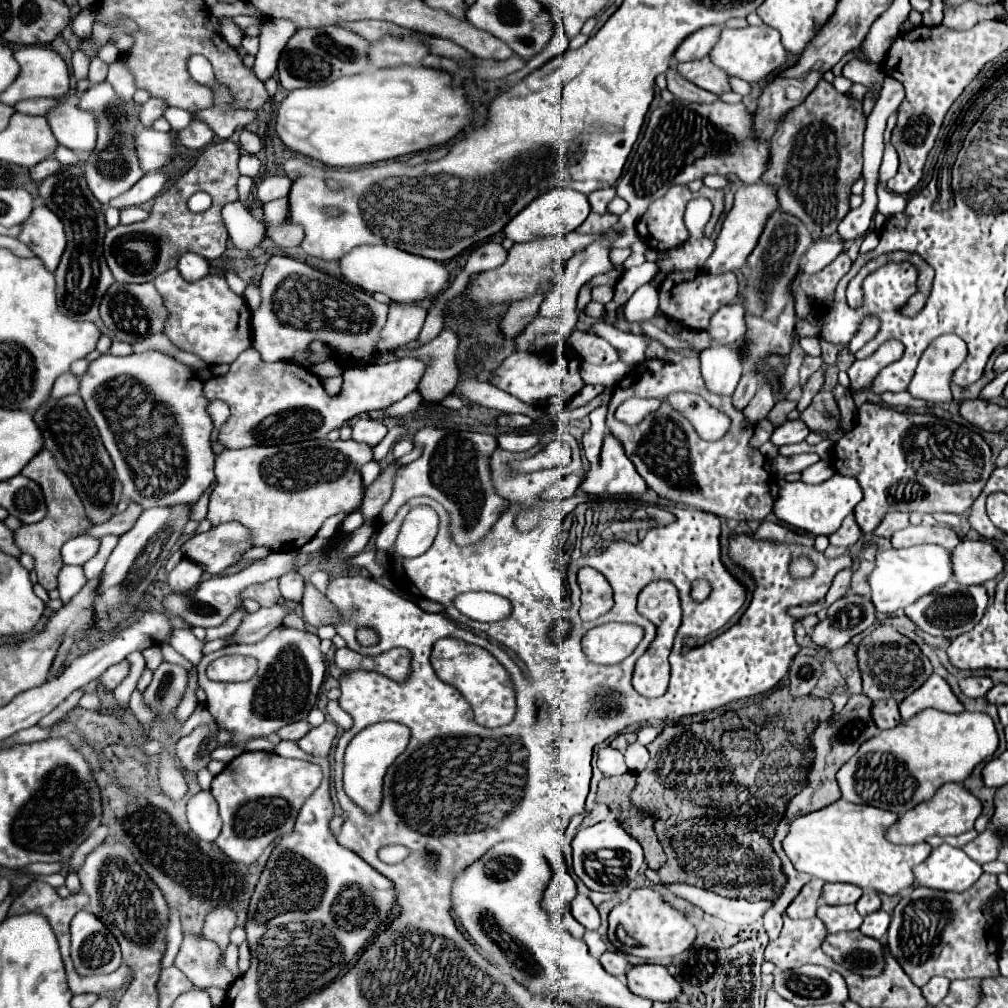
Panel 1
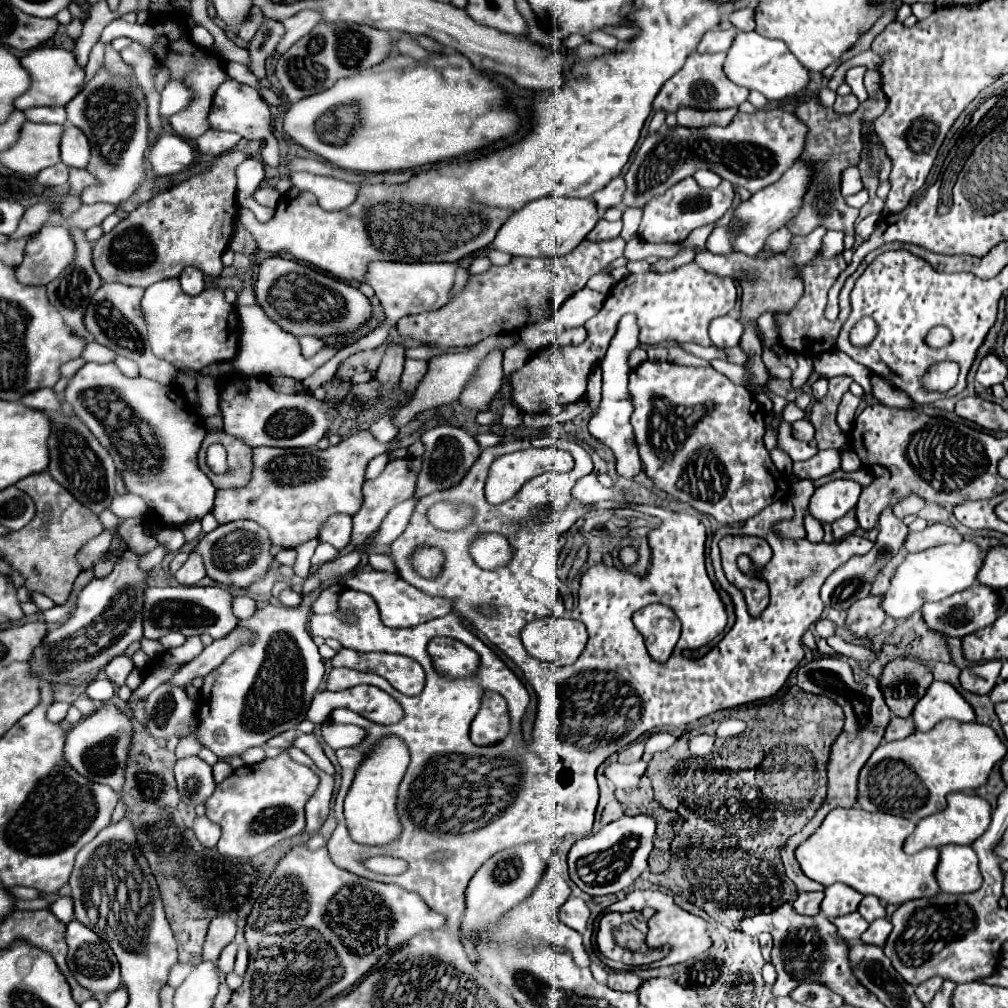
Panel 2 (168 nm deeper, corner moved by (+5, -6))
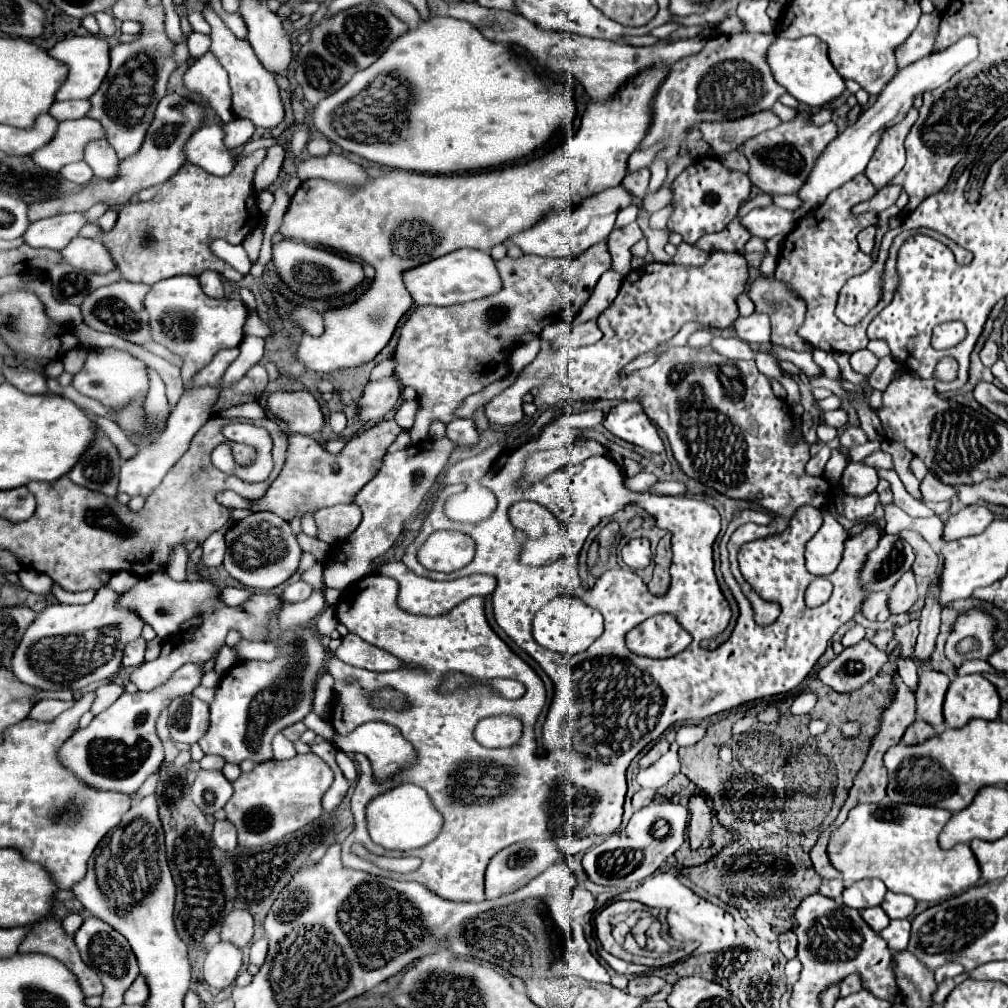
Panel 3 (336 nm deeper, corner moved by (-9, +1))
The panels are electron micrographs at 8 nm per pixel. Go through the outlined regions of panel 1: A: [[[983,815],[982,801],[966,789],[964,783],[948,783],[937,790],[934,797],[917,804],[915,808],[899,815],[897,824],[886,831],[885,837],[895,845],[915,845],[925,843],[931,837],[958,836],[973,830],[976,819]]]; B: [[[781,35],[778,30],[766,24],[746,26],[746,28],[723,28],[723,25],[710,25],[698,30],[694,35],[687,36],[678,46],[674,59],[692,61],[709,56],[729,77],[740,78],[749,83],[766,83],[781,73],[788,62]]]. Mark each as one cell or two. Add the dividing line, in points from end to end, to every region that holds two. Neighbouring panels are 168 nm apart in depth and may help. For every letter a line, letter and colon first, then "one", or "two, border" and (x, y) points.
A: one
B: two, border (723, 28), (720, 32), (720, 38), (713, 46), (709, 55)

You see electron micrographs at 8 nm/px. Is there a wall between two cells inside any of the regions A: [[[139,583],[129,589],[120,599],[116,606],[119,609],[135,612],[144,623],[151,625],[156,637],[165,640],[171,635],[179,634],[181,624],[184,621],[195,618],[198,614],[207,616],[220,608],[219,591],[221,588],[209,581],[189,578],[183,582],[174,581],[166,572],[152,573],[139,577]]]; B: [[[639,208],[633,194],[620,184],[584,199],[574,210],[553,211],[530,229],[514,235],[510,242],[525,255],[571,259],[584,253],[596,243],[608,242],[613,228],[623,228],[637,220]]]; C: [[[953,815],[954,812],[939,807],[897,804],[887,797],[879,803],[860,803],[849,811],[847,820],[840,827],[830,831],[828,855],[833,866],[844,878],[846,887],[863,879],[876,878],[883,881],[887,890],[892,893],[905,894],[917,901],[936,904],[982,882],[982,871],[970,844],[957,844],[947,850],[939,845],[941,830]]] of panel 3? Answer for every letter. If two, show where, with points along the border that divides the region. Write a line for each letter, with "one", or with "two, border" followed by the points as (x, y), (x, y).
A: one
B: two, border (634, 203), (624, 207), (616, 215), (614, 222), (616, 227)
C: one

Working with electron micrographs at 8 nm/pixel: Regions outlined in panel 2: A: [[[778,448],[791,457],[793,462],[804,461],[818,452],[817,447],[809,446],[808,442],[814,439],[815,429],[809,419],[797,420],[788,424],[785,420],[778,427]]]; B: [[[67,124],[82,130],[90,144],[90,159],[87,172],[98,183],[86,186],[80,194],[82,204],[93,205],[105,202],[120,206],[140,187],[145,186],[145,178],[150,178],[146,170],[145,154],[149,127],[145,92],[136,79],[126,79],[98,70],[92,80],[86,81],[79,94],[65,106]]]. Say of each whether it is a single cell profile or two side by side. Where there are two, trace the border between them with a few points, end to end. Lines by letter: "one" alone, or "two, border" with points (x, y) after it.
A: two, border (792, 424), (791, 434), (795, 438), (807, 443)
B: one

